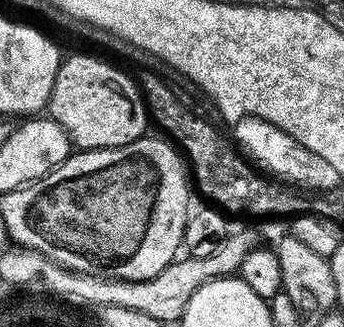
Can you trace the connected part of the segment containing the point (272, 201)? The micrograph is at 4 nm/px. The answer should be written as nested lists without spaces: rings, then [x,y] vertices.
[[[146,73],[142,81],[140,77],[140,92],[148,106],[153,124],[155,121],[163,129],[161,132],[172,139],[173,144],[184,154],[193,184],[197,192],[199,189],[203,193],[199,194],[209,204],[221,209],[227,215],[239,213],[242,217],[278,217],[281,213],[297,207],[296,194],[289,193],[290,189],[284,187],[281,180],[271,179],[265,172],[255,168],[235,148],[229,136],[221,137],[204,118],[197,117],[190,109],[185,109],[174,98],[173,91],[156,74]]]

